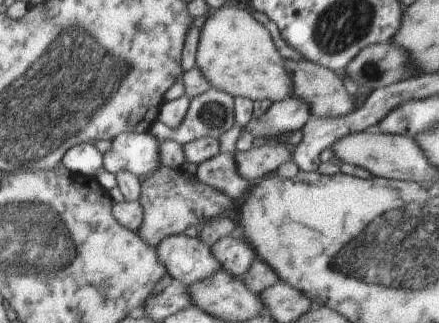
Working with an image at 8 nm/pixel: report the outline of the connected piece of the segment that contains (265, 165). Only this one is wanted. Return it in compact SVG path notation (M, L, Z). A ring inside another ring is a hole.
M272 141L269 145L259 145L244 152L234 151L237 173L249 181L249 185L257 182L277 170L280 165L291 161L292 155L280 141Z

